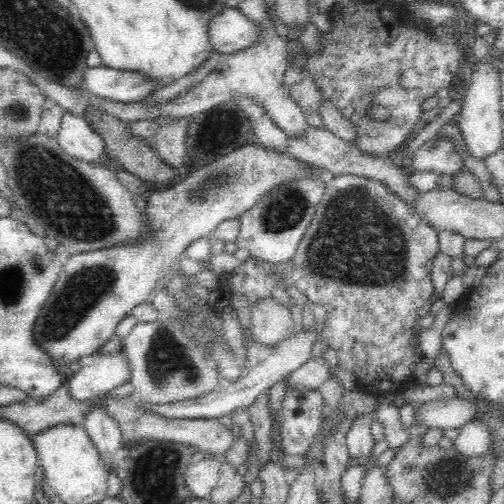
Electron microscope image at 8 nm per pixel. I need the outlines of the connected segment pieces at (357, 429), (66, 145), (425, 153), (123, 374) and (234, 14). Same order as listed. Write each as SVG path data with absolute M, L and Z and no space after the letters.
M375 414L358 416L356 420L352 420L352 424L345 434L349 456L359 458L360 465L373 463L376 460L366 460L368 456L369 459L371 458L370 451L375 444L371 433L371 425L374 420L376 420Z
M64 109L57 141L70 156L84 162L96 162L104 157L104 141L85 115L72 114Z
M438 131L436 136L425 141L415 151L408 168L410 170L434 172L437 175L455 175L462 169L466 170L460 155L458 155L456 148L454 149L455 146L456 142L452 136L447 136Z
M125 348L108 354L92 354L93 363L66 376L70 398L74 401L88 401L109 394L113 388L124 384L131 378L131 368Z
M227 7L208 22L210 45L223 56L244 50L260 40L260 27L238 8Z

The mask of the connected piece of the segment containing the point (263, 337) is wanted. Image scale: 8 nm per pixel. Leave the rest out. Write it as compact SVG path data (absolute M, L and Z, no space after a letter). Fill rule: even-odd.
M275 298L260 300L251 310L252 337L260 345L278 345L294 334L294 328L289 308Z

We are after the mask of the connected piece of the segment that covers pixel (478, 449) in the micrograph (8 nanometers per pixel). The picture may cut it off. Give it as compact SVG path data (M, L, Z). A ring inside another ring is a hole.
M470 420L459 431L460 433L454 437L453 444L459 456L466 458L482 456L491 448L492 434L485 423Z

